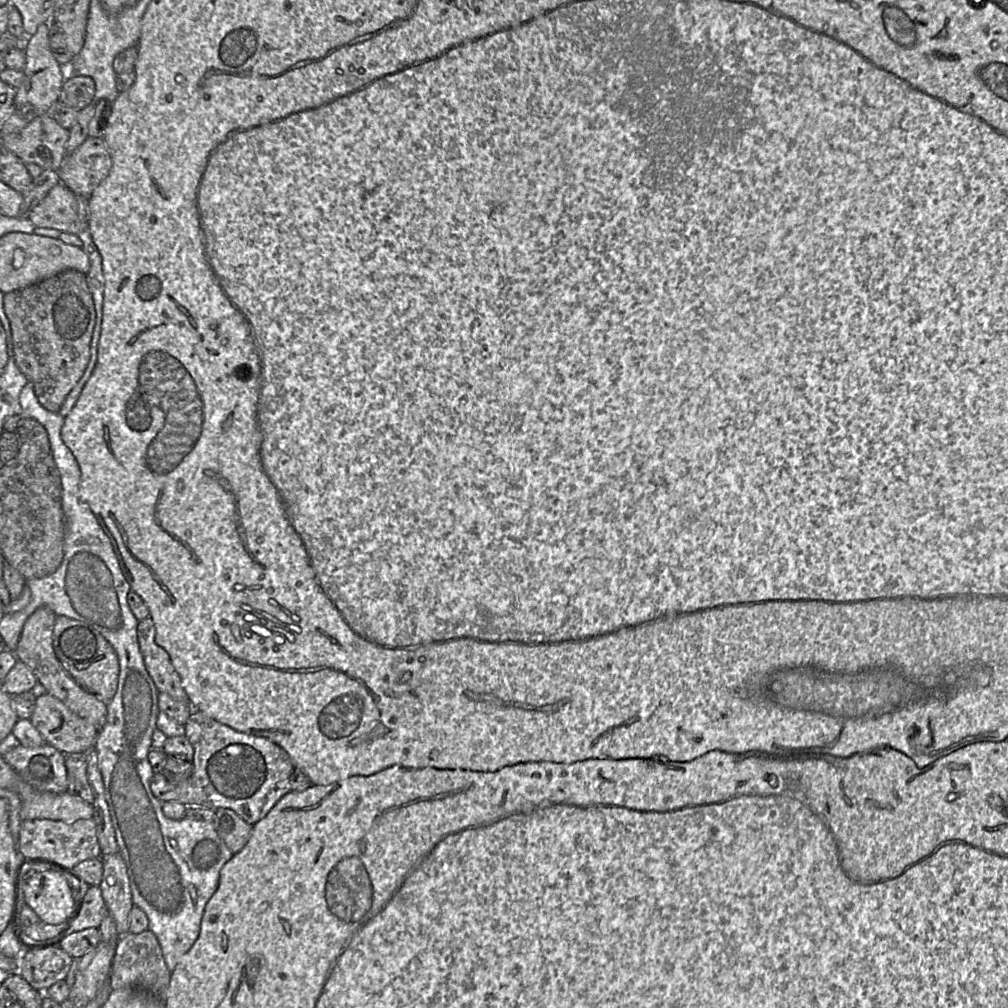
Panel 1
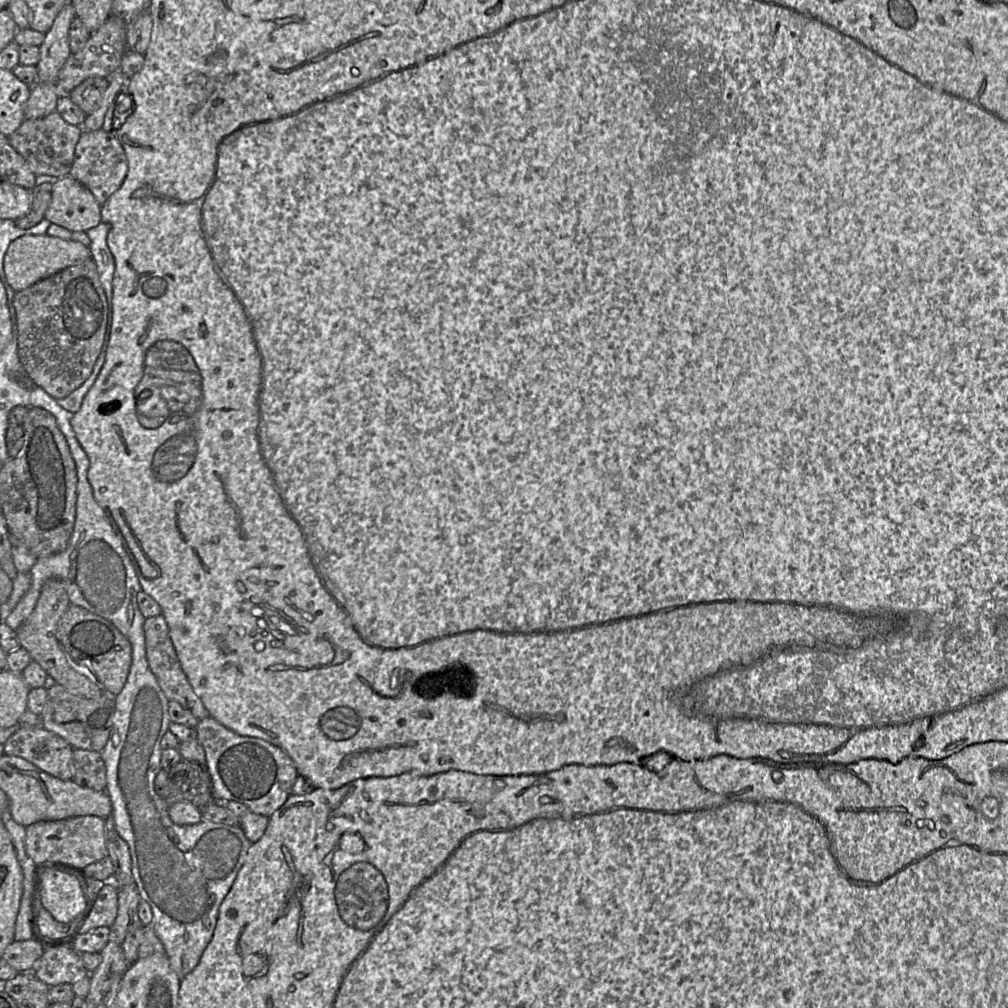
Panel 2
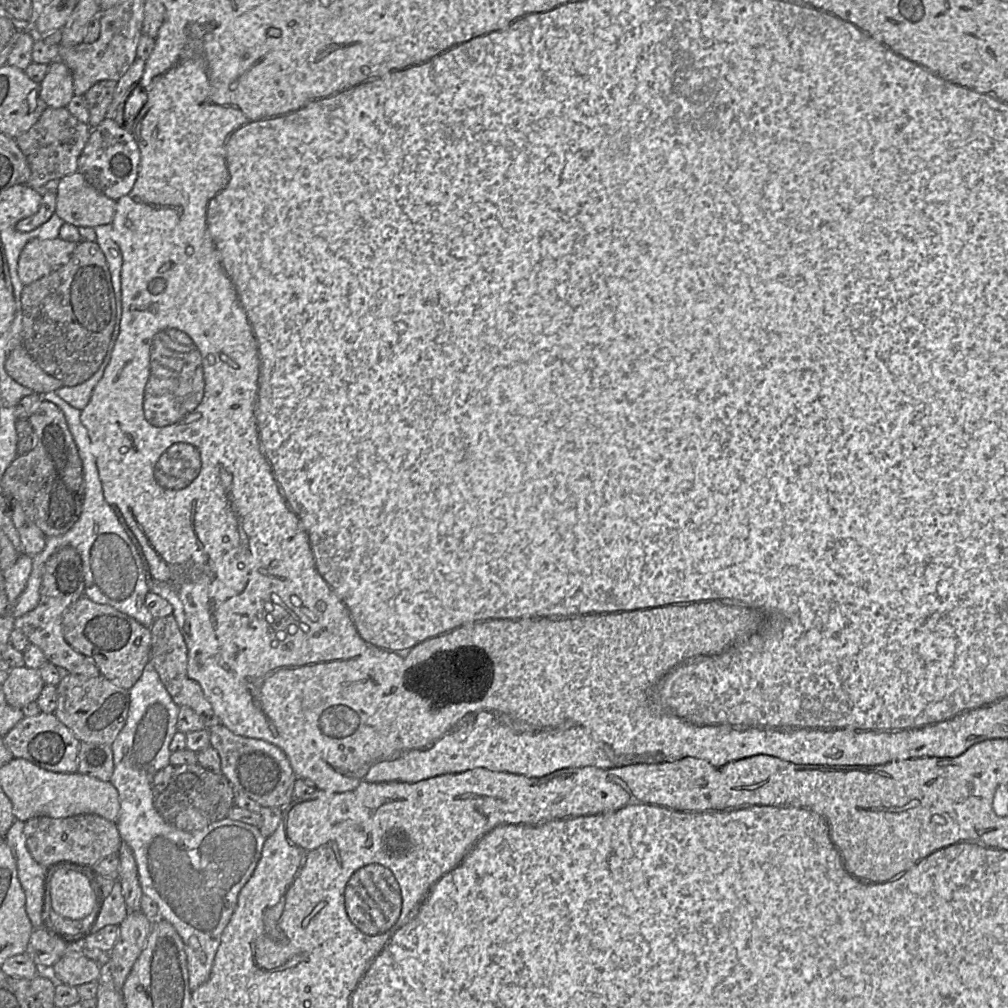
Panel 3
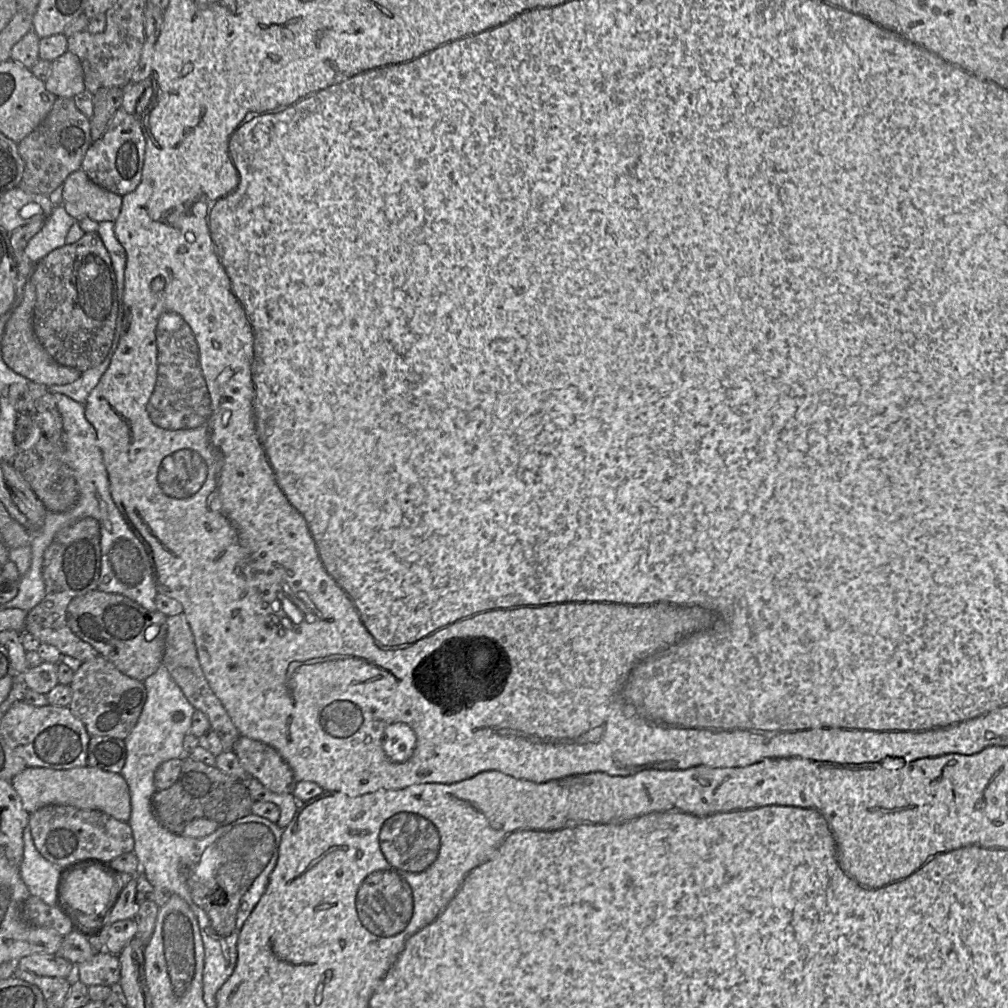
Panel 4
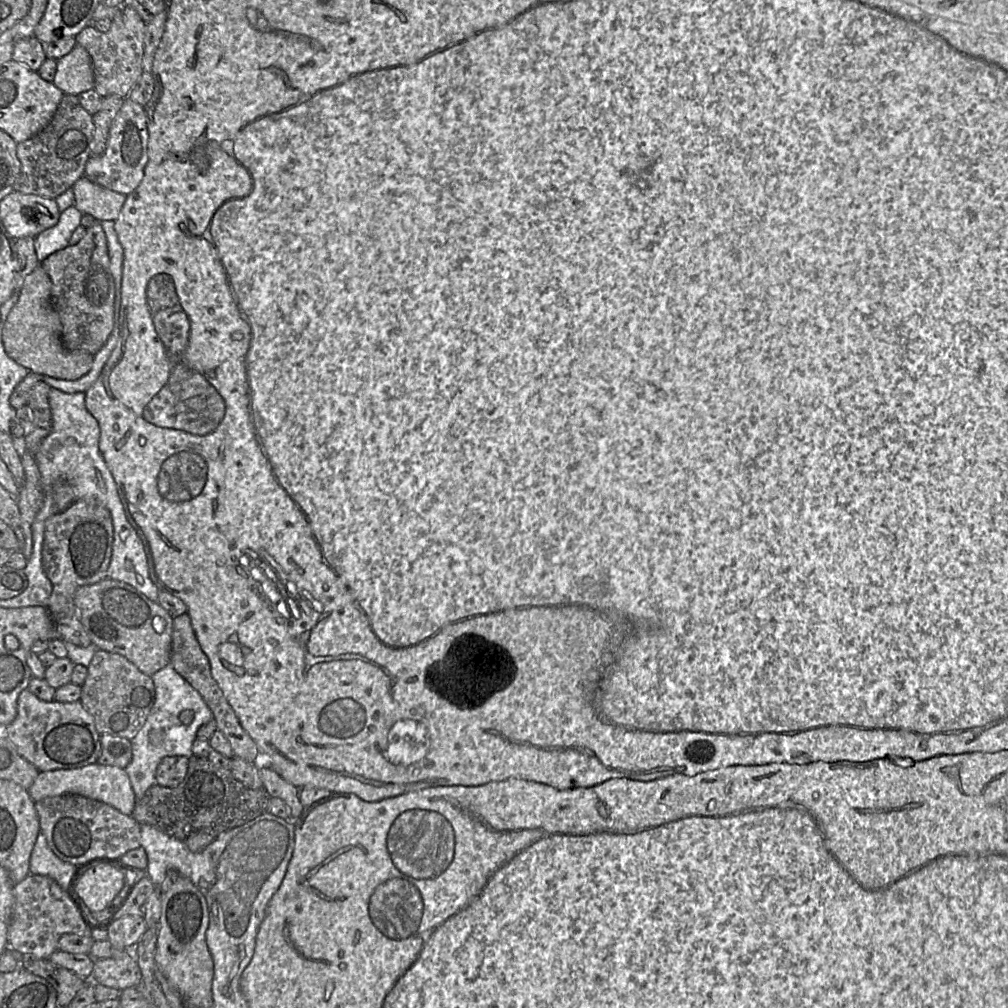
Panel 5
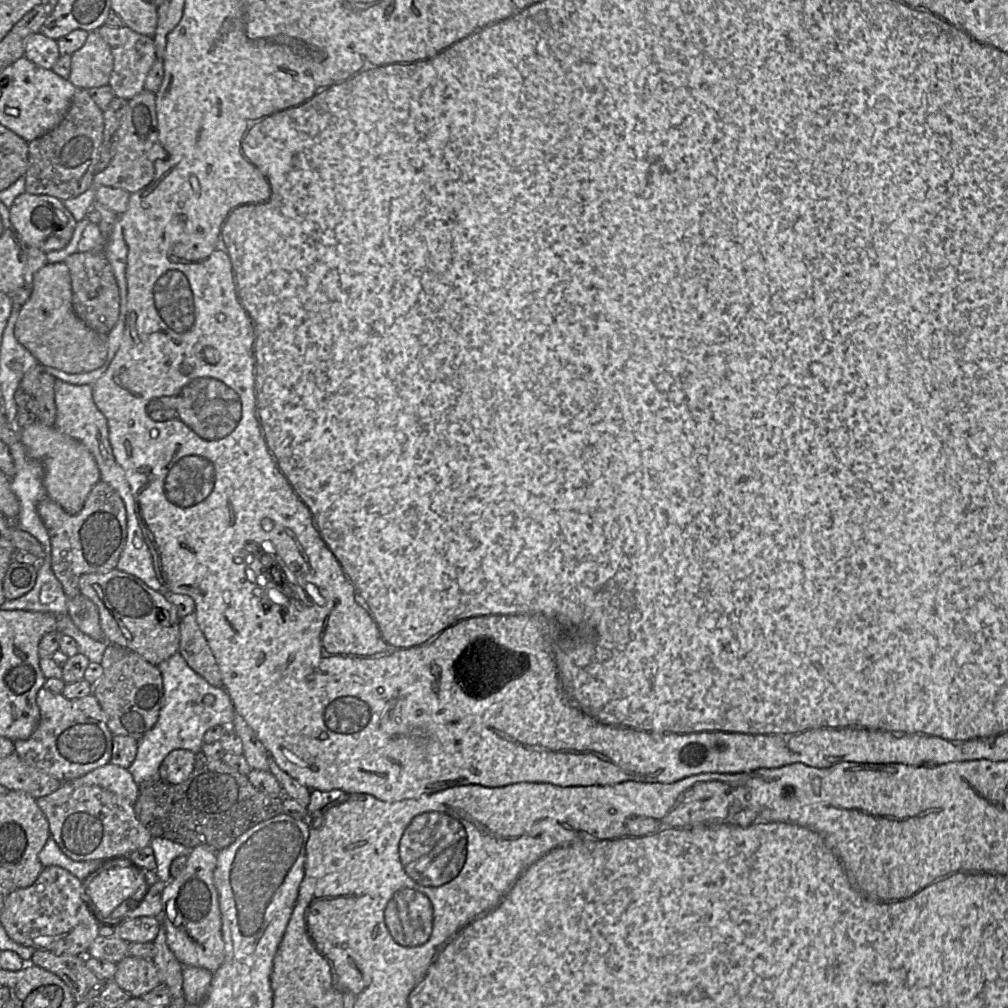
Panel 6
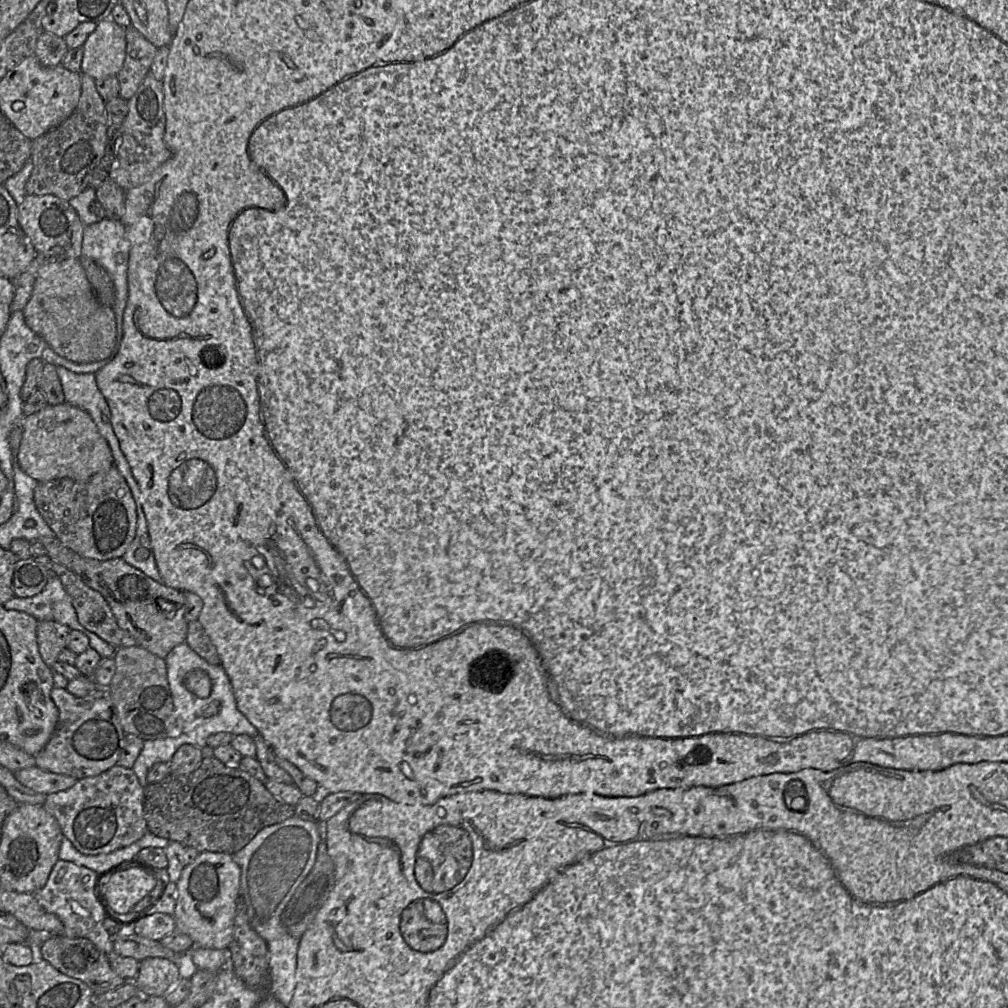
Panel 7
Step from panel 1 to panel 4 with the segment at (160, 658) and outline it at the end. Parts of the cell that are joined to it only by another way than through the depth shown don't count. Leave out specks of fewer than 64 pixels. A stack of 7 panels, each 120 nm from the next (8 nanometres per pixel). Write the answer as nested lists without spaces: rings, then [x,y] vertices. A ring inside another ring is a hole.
[[[184,613],[167,617],[167,633],[162,664],[181,688],[187,700],[195,709],[200,710],[208,717],[211,728],[220,737],[224,750],[232,751],[233,745],[241,734],[222,702],[209,686],[198,659],[193,633]]]

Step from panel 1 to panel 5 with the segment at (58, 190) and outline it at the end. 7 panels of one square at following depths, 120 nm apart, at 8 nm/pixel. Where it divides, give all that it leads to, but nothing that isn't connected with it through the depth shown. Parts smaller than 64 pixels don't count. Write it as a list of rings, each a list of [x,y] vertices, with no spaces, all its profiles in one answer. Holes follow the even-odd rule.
[[[80,177],[72,186],[74,207],[82,214],[90,214],[96,221],[116,221],[126,196]]]

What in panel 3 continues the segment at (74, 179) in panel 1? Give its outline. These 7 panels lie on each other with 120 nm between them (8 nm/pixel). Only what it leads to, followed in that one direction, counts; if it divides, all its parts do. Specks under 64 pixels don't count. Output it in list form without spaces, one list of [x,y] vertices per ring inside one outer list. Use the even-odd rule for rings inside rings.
[[[105,118],[98,126],[92,128],[79,156],[77,172],[97,190],[117,201],[132,190],[138,176],[139,164],[140,151],[133,135],[114,119]]]

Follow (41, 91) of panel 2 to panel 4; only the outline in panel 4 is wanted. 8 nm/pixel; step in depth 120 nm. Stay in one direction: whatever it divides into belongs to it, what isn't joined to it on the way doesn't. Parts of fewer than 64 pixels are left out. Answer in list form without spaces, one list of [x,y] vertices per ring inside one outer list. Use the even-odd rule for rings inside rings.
[[[67,51],[52,61],[46,89],[57,98],[72,98],[85,91],[84,73],[79,58]]]

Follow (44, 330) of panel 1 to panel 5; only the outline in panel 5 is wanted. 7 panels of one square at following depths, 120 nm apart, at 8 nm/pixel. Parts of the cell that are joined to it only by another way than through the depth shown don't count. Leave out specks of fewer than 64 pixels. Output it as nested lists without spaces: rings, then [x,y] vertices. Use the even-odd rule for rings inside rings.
[[[94,223],[77,244],[52,253],[40,265],[52,283],[51,300],[60,318],[63,346],[96,355],[113,331],[115,303],[115,283],[101,223]]]

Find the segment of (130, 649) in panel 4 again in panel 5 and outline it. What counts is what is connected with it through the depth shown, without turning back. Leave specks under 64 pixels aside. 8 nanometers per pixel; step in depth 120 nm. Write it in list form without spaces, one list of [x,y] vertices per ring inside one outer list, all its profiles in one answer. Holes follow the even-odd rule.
[[[105,577],[97,583],[78,587],[74,593],[74,604],[91,644],[98,649],[124,656],[148,676],[170,663],[173,617],[158,602],[150,600],[131,585]]]

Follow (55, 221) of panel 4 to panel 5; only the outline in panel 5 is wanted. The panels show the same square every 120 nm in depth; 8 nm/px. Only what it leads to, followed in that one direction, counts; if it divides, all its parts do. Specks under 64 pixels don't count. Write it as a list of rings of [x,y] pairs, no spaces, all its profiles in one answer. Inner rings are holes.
[[[71,206],[60,213],[59,220],[54,226],[42,231],[34,238],[34,248],[39,264],[52,253],[69,245],[73,246],[83,238],[87,228],[80,225],[82,215],[76,207]]]

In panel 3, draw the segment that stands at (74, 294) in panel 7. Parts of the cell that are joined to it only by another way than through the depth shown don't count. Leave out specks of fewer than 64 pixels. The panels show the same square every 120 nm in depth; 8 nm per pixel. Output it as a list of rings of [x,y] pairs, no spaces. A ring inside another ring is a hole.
[[[21,344],[13,349],[6,361],[5,370],[20,385],[43,395],[64,387],[61,381],[45,373]]]

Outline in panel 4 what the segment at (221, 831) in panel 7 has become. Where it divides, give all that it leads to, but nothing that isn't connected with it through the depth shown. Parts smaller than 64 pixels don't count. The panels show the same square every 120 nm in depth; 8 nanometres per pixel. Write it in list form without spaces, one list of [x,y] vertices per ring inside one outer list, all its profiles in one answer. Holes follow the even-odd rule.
[[[187,756],[182,759],[178,780],[171,787],[155,792],[152,808],[162,826],[175,834],[182,834],[187,824],[197,818],[207,818],[225,825],[248,816],[252,814],[253,802],[243,781],[222,772],[216,766]]]

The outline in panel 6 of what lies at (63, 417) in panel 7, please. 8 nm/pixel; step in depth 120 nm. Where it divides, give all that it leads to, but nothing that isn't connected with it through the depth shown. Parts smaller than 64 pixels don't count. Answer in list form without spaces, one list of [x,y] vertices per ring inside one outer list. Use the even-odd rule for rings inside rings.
[[[37,421],[23,428],[19,439],[30,458],[38,461],[43,468],[46,495],[67,513],[78,513],[94,484],[100,481],[100,471],[91,452],[55,426],[47,427]]]

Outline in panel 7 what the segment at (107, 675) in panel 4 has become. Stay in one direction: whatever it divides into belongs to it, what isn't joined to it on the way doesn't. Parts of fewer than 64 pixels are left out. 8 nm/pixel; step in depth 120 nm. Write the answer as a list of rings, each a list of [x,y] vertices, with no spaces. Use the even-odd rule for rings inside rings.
[[[139,646],[119,648],[113,659],[115,674],[106,689],[125,734],[133,734],[143,741],[179,736],[182,728],[177,727],[175,721],[165,659]]]

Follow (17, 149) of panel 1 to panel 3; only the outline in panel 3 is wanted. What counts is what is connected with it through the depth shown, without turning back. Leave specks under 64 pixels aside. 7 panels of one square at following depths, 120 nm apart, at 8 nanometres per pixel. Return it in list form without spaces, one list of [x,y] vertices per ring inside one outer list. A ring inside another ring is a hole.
[[[66,107],[46,108],[29,130],[14,138],[30,167],[30,177],[26,184],[39,190],[51,180],[75,173],[79,156],[89,139],[91,130],[88,123],[79,121]]]

